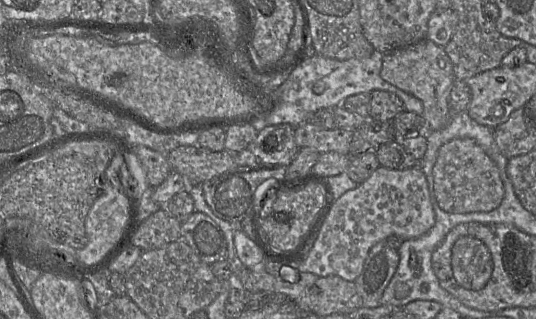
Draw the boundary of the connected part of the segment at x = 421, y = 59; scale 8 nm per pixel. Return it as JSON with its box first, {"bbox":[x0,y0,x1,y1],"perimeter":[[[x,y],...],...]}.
{"bbox":[380,38,456,132],"perimeter":[[[425,38],[417,43],[385,53],[380,76],[421,100],[425,132],[442,129],[448,124],[451,117],[449,93],[456,77],[453,64],[443,47]]]}

